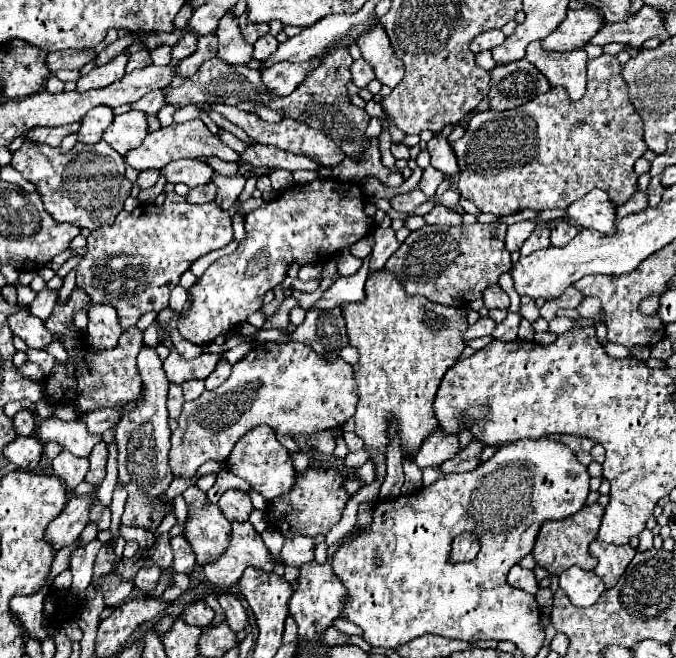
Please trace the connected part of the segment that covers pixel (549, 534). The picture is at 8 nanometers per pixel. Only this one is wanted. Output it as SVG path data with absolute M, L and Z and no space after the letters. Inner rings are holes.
M593 503L593 505L585 505L581 511L577 511L569 519L543 523L543 527L541 527L539 535L537 535L533 553L531 553L535 563L539 567L547 569L549 575L561 575L571 565L577 565L581 569L595 569L597 559L589 555L587 547L597 537L597 531L599 531L599 525L601 525L601 517L603 517L603 507L599 503Z

